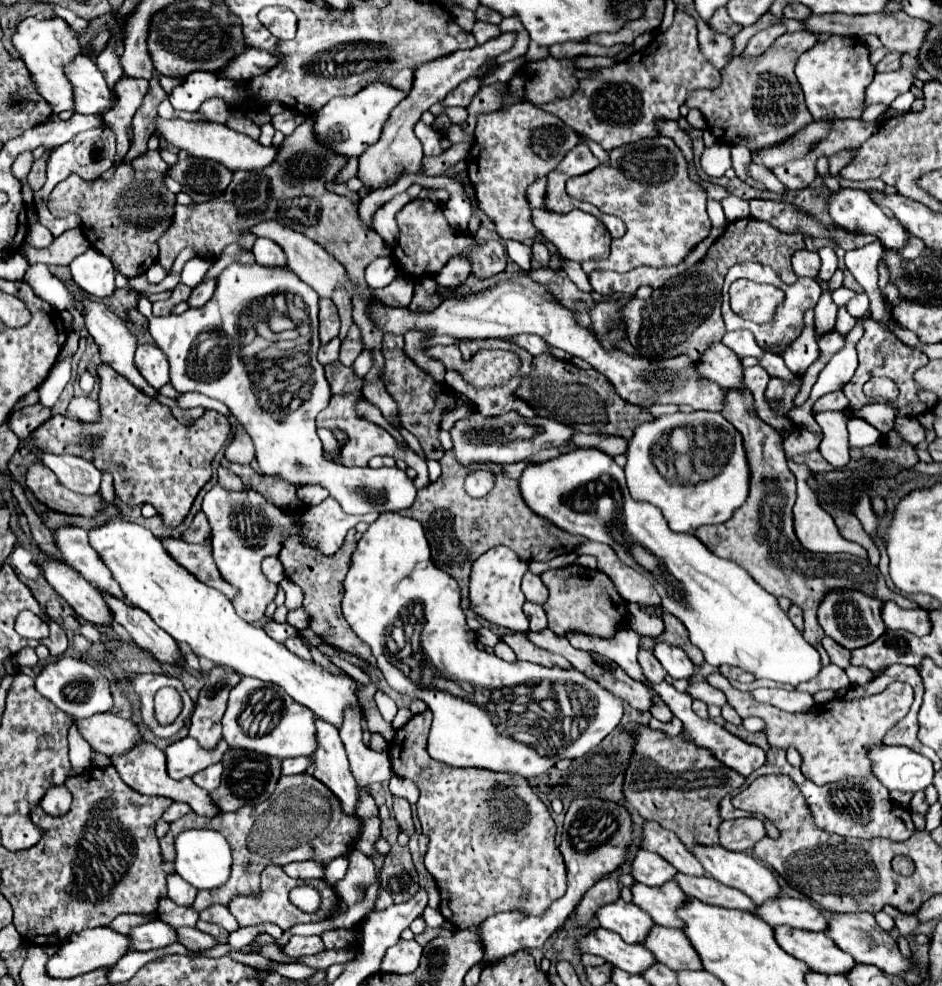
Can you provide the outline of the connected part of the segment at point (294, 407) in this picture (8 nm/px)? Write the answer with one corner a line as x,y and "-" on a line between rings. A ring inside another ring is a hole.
232,264
230,268
226,268
220,276
218,276
218,286
214,296
202,306
202,308
190,308
182,314
170,314
164,318
158,316
150,316
150,334
154,338
154,344
166,354
168,364
170,364
170,382
176,388
176,392
200,392
206,394
210,398
216,398
220,402
224,402
232,416
242,424
242,428
250,434
254,448
256,448
256,462
260,466
260,472
266,476
276,476
282,478
290,484
298,484
298,486
308,486
308,484
320,484
322,488
326,488
330,492
330,496
334,500
340,502
342,510
346,514
368,514
368,512
398,512
404,508
410,508
414,498
416,498
416,488
412,484
412,480
406,476
404,470
400,468
346,468
340,466
332,460
328,460
324,456
324,446
316,434
316,424
314,418
316,414
326,408
332,392
330,386
324,378
324,368
318,362
310,362
308,352
298,352
298,354
256,354
254,358
242,358
240,360
240,344
238,344
238,314
250,306
250,302
262,298
268,294
268,288
280,288
280,286
294,286
294,284
302,284
288,268
262,268
258,264
252,266
240,266
240,264
-
266,356
272,358
272,362
284,362
288,358
296,358
296,362
310,362
308,368
314,368
314,372
296,372
294,376
290,374
290,378
286,380
278,380
276,384
280,386
272,386
272,388
262,388
256,386
252,382
252,378
260,378
260,374
266,372

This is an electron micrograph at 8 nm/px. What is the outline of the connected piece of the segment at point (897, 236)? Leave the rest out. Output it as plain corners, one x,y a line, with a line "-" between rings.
838,188
836,192
828,190
826,194
826,208
828,208
828,214
830,218
840,226
840,228
846,228
846,230
858,230
862,234
876,234
880,238
880,242
884,242
884,246
888,248
896,248
900,250
904,244
906,244
906,230
902,228
902,224
896,220
896,218
886,218
882,208
878,208
866,192
860,192
860,190
852,190
852,188

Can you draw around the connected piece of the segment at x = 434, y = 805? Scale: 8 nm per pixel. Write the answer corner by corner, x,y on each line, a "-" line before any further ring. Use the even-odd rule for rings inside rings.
430,710
412,716
400,730
396,730
396,736
388,748
388,756
392,760
394,774
412,780
420,790
416,804
418,818
422,824
422,834
430,838
424,866
440,888
442,916
452,926
456,926
456,930
468,930
498,912
542,914
556,898
566,892
566,868
554,840
556,826
548,808
538,798
528,780
522,780
522,776
490,772
484,768
454,768
432,760
426,752
430,724

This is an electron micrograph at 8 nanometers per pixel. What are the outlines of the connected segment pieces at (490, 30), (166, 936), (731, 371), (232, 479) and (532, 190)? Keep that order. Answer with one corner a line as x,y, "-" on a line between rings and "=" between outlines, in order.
476,22
472,28
472,34
476,38
478,44
484,44
490,38
496,38
500,34
500,26
496,24
488,24
488,22
=
156,918
148,924
134,928
130,932
130,940
134,950
156,950
156,948
164,948
178,942
178,932
170,924
=
710,344
696,364
696,372
708,380
714,380
722,388
744,388
740,358
724,344
=
218,468
218,482
222,482
222,488
232,490
232,492
244,488
244,484
240,482
240,478
234,472
226,470
226,468
=
538,178
530,188
528,188
528,202
532,208
544,208
546,204
546,178

